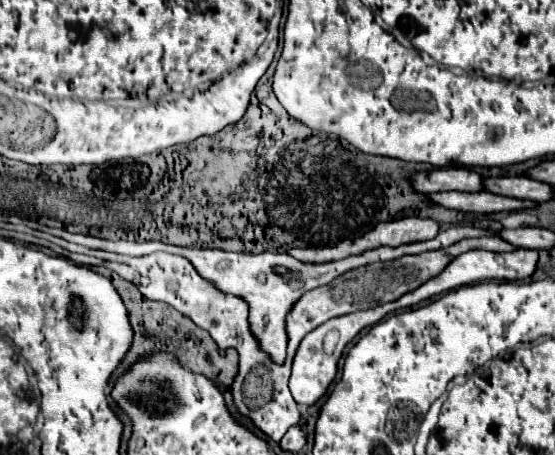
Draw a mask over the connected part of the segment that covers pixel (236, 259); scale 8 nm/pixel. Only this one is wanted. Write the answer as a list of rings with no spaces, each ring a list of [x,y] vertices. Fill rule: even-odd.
[[[449,227],[445,231],[441,231],[435,239],[431,241],[421,241],[421,243],[409,243],[409,245],[401,245],[401,247],[377,247],[371,251],[365,251],[361,255],[353,255],[347,259],[339,259],[339,261],[329,261],[329,263],[301,263],[293,257],[289,257],[287,253],[259,253],[259,255],[251,255],[251,253],[227,253],[221,249],[191,249],[191,247],[175,247],[175,245],[167,245],[167,243],[159,243],[159,241],[147,241],[147,243],[135,243],[135,241],[109,241],[109,247],[101,247],[101,239],[91,237],[91,235],[75,235],[75,233],[67,233],[61,229],[53,231],[55,235],[79,243],[87,249],[103,249],[103,251],[113,251],[113,253],[121,253],[121,255],[131,255],[131,257],[141,257],[141,255],[149,255],[153,251],[167,251],[167,253],[175,253],[181,255],[185,259],[191,261],[191,265],[197,269],[197,273],[213,283],[215,289],[223,291],[223,293],[231,293],[241,297],[243,301],[247,301],[249,305],[249,327],[251,327],[251,335],[257,339],[259,349],[263,353],[267,353],[267,357],[281,365],[285,361],[285,347],[287,347],[287,335],[285,335],[285,321],[283,317],[287,315],[287,309],[291,309],[291,301],[295,301],[295,297],[301,297],[307,289],[313,289],[315,285],[325,285],[329,281],[333,281],[335,277],[339,277],[339,273],[345,273],[349,269],[357,269],[375,261],[389,261],[389,259],[397,259],[403,255],[415,255],[415,253],[423,253],[423,251],[435,251],[435,249],[443,249],[447,245],[453,245],[455,241],[461,241],[463,237],[483,237],[483,235],[497,235],[485,229],[477,229],[477,227]],[[275,267],[287,267],[291,269],[289,275],[279,275],[275,273]]]

